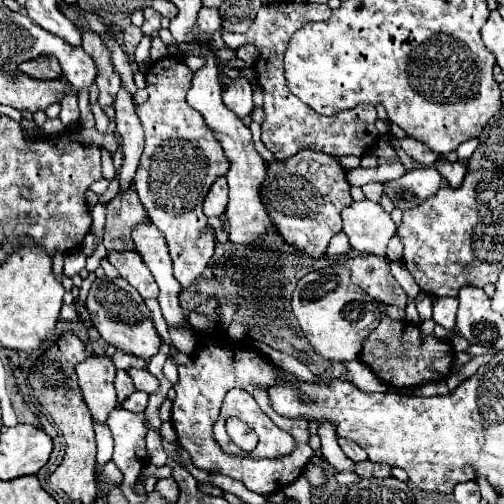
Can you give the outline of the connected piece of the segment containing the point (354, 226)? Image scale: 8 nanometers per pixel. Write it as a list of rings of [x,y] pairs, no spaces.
[[[352,202],[342,210],[342,222],[342,230],[356,252],[362,256],[386,256],[386,244],[396,234],[396,224],[378,202]]]

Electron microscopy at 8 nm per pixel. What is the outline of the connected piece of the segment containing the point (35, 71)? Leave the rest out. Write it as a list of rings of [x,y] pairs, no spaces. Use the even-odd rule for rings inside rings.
[[[36,58],[36,62],[24,62],[18,68],[34,80],[58,80],[62,74],[56,58]]]

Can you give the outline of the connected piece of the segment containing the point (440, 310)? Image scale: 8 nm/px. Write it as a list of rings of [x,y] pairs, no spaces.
[[[434,298],[434,322],[442,324],[444,328],[454,328],[456,322],[456,308],[458,300],[456,298]]]

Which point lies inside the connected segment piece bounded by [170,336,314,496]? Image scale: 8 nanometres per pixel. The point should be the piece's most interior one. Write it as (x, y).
(219, 365)

